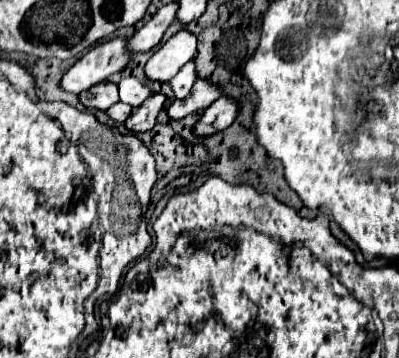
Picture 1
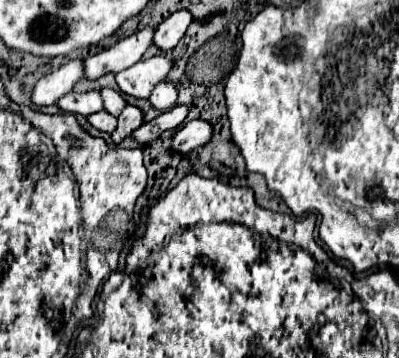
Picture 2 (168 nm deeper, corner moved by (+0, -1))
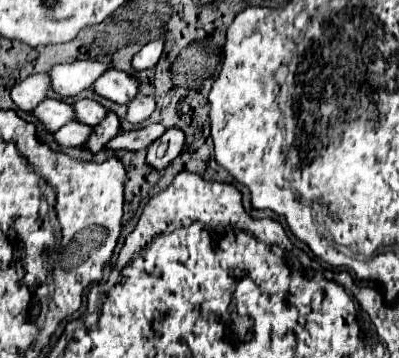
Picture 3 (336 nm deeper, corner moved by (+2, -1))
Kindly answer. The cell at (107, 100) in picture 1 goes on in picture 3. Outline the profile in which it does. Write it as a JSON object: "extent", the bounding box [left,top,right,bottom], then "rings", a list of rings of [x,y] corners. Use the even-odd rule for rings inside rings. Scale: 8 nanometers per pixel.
{"extent":[33,98,73,134],"rings":[[[47,98],[47,100],[39,102],[39,106],[35,106],[33,116],[43,124],[43,128],[47,132],[53,134],[63,124],[71,122],[71,118],[73,118],[73,106],[65,104],[61,100],[55,100],[55,98]]]}

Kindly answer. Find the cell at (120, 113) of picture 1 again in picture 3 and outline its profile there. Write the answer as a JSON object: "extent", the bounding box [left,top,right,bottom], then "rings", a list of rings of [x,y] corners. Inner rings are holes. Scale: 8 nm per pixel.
{"extent":[53,122,93,146],"rings":[[[67,122],[67,126],[61,126],[53,134],[53,140],[59,146],[81,146],[89,138],[91,130],[93,130],[91,126],[85,126],[85,124],[79,124],[79,122]]]}

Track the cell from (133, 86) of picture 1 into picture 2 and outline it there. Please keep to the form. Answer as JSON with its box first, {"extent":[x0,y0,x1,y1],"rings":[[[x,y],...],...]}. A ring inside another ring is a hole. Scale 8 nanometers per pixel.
{"extent":[101,88,127,114],"rings":[[[103,88],[101,90],[101,96],[103,96],[103,102],[105,102],[105,110],[109,114],[121,114],[121,110],[127,106],[127,100],[125,96],[119,92],[119,90],[113,90],[113,88]]]}

